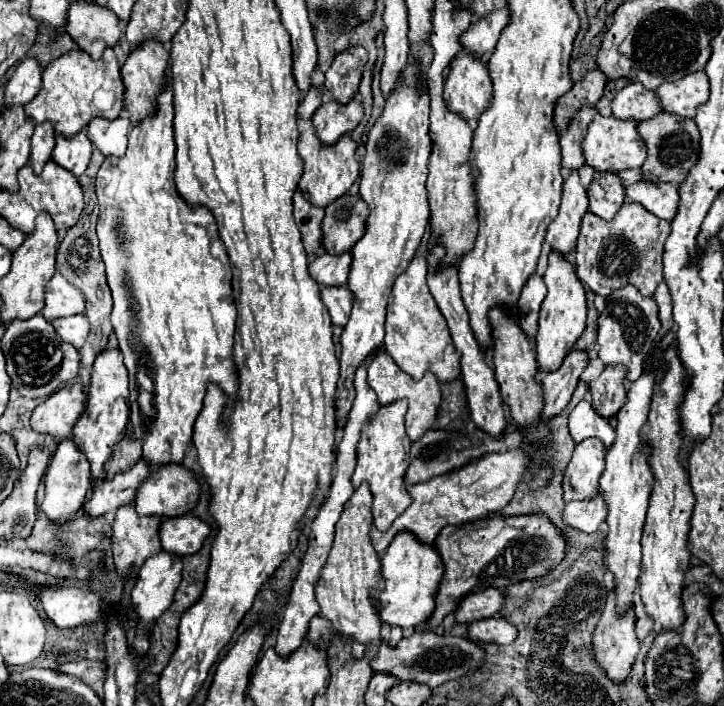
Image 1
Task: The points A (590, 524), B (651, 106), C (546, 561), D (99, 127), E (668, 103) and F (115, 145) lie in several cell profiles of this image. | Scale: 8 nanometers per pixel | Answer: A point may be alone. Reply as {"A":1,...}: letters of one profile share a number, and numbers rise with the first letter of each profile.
{"A":1,"B":2,"C":3,"D":4,"E":5,"F":4}

